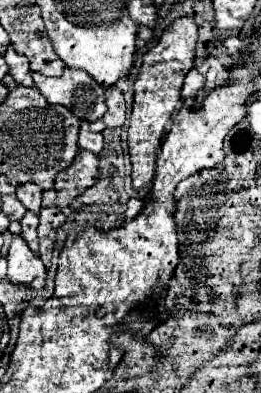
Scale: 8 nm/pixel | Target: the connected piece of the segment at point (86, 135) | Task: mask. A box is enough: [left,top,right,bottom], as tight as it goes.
[79,119,103,155]

